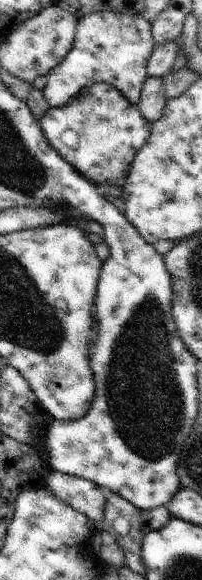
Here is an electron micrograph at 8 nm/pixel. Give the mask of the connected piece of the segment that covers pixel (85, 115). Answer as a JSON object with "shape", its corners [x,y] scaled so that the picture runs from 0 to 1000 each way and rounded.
{"shape":[[[540,143],[426,148],[361,174],[243,186],[193,205],[223,240],[361,291],[460,319],[540,316],[599,322],[639,288],[728,247],[757,216],[698,198],[678,178],[639,176]]]}

